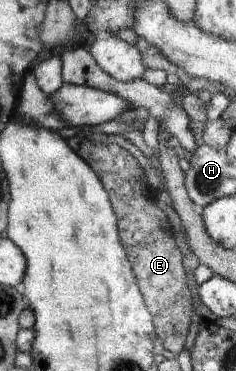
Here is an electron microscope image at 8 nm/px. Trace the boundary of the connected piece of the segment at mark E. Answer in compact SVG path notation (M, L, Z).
M82 135L66 139L66 143L96 172L108 192L117 215L117 228L124 251L153 317L155 334L162 339L165 349L178 355L185 348L184 342L192 323L190 317L195 308L186 282L183 253L174 242L166 214L156 204L155 193L146 185L143 168L130 152L118 144L95 145Z

